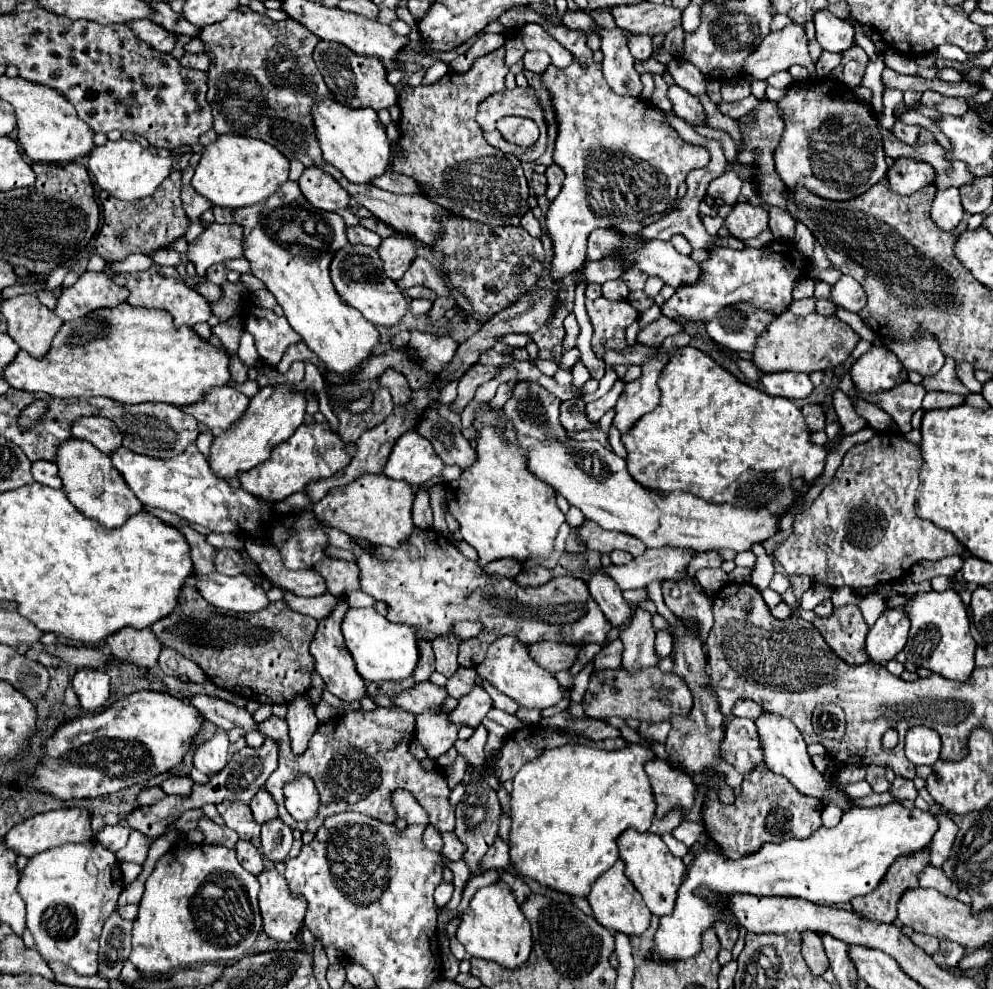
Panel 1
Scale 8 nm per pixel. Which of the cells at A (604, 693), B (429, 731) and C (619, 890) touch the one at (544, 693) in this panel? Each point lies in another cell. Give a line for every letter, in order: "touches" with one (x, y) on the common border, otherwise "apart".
A: apart
B: apart
C: apart

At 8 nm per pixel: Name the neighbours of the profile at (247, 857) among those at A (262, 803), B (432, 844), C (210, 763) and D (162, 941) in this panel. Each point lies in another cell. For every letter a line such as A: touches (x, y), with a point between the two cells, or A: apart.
A: apart
B: apart
C: apart
D: touches (242, 864)

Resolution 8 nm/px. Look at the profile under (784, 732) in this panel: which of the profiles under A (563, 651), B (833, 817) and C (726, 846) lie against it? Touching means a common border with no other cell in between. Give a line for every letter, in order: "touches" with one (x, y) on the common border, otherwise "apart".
A: apart
B: touches (836, 806)
C: touches (792, 784)

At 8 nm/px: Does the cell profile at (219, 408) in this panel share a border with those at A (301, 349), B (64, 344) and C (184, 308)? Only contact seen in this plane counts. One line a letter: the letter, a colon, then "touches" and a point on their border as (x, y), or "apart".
A: apart
B: touches (204, 395)
C: apart

